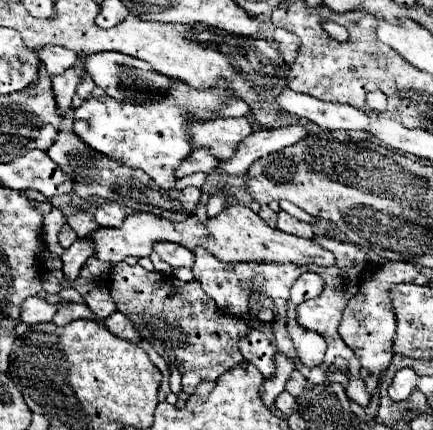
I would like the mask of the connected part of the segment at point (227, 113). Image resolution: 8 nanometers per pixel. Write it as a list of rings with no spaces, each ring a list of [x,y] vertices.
[[[236,99],[234,103],[226,103],[220,109],[220,117],[246,117],[246,115],[250,115],[250,109],[240,99]]]

